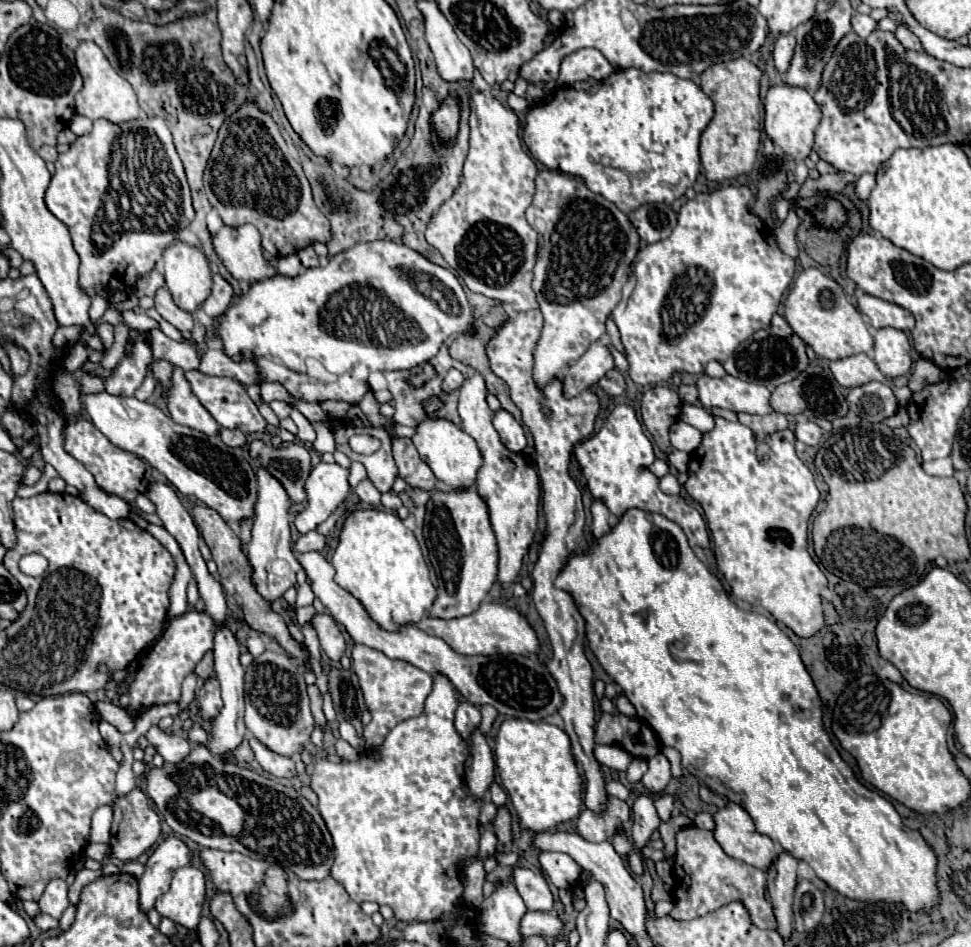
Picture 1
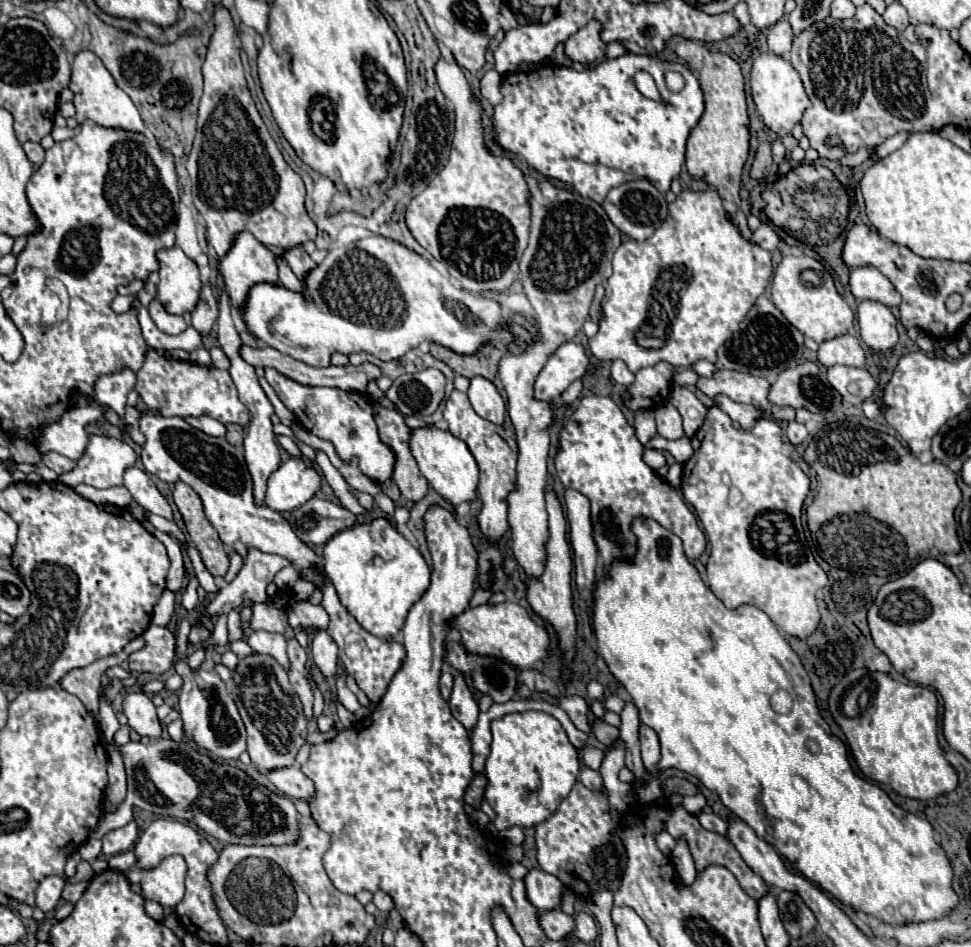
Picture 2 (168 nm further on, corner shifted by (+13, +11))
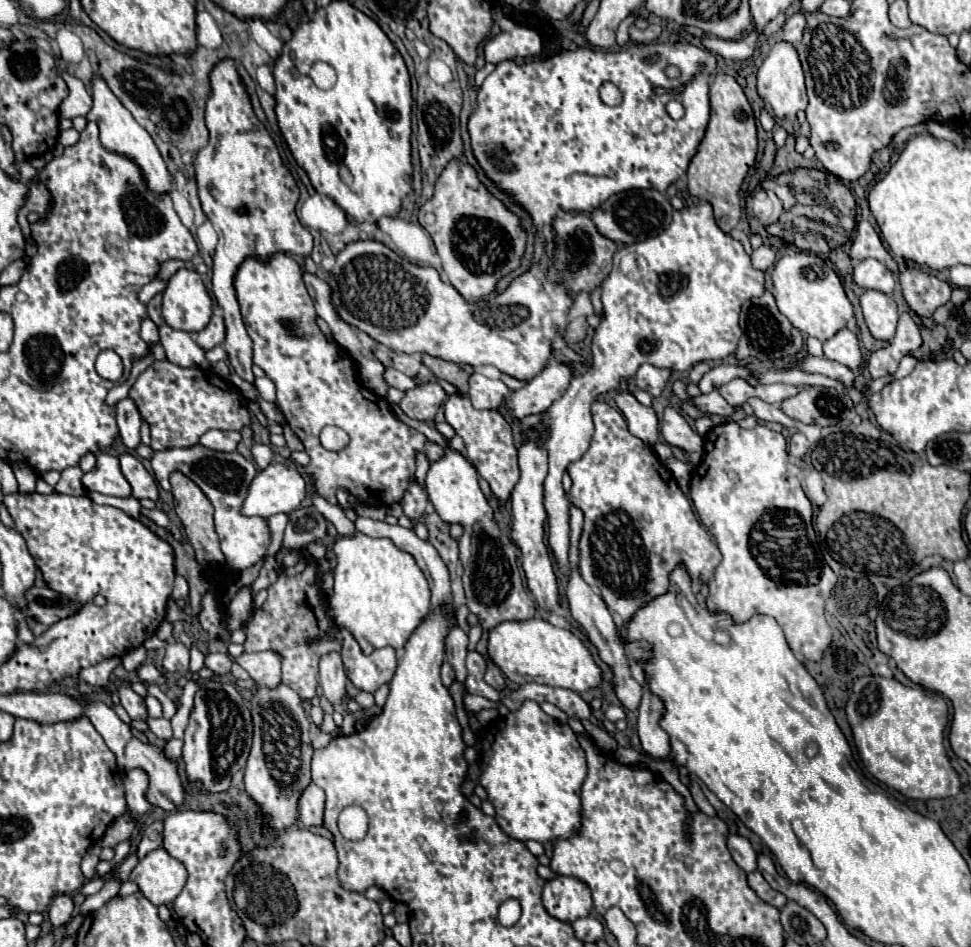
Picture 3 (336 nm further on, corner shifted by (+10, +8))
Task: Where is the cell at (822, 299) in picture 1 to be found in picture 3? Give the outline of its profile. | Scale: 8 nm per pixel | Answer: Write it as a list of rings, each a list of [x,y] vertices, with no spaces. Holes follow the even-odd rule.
[[[788,253],[784,255],[772,273],[774,297],[778,309],[788,317],[788,321],[802,333],[826,341],[834,337],[840,329],[848,327],[854,319],[854,307],[848,301],[842,283],[834,269],[830,269],[818,255],[810,253]]]

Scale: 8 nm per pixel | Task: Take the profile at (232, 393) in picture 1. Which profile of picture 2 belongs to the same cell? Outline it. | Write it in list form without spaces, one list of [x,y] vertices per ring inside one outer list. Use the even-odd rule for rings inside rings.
[[[147,348],[145,364],[137,372],[137,394],[145,402],[145,406],[161,416],[211,416],[223,424],[249,424],[249,410],[237,398],[237,388],[227,370],[207,368],[185,360],[173,360],[159,354],[153,348]]]

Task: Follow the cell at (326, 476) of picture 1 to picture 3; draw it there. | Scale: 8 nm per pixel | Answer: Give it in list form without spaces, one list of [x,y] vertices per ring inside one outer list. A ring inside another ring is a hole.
[[[272,463],[256,475],[248,497],[244,501],[244,515],[272,517],[276,513],[290,513],[300,507],[306,497],[306,481],[296,467]]]

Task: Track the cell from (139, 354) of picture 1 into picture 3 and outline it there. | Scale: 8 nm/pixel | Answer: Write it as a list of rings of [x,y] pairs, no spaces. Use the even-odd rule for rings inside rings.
[[[130,397],[118,401],[116,403],[116,417],[118,417],[118,429],[120,429],[122,443],[128,449],[136,449],[140,445],[140,423],[142,423],[136,403]]]

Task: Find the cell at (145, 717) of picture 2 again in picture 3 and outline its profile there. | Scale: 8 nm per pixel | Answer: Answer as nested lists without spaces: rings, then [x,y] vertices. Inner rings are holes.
[[[116,683],[116,687],[118,687],[118,693],[120,693],[120,703],[122,703],[122,707],[128,711],[128,715],[130,715],[134,721],[146,721],[150,715],[148,715],[144,697],[136,695],[136,693],[128,687],[128,683]]]

